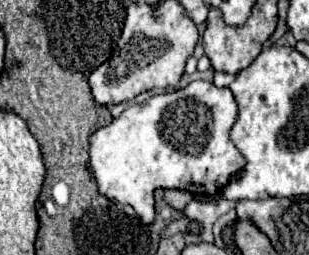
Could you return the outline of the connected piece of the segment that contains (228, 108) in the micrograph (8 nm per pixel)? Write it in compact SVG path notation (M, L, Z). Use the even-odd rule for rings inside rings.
M197 80L189 86L161 96L151 96L143 104L129 106L123 116L109 126L99 128L91 136L91 172L99 184L99 192L109 200L129 204L141 222L153 222L153 192L157 188L189 190L195 196L219 194L229 178L245 166L243 156L229 138L229 132L237 120L235 96L229 88L217 88L213 82Z

